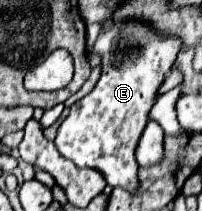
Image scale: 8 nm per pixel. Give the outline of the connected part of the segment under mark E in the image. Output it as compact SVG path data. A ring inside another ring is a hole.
M107 20L101 24L101 34L93 44L93 54L101 58L101 76L97 86L79 102L71 106L69 116L61 122L55 138L57 150L79 168L97 168L113 188L127 188L135 192L139 188L139 164L135 150L139 138L147 126L147 112L157 100L157 90L165 80L165 74L173 68L175 58L181 50L181 40L175 34L163 34L155 28L127 24L125 20ZM119 40L127 40L129 48L139 48L127 62L115 62L115 48Z

